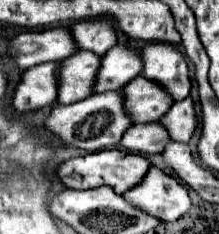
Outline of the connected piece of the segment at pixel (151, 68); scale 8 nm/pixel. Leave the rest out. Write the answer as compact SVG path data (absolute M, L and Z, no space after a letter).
M147 45L139 51L143 61L141 75L157 85L161 85L175 101L181 101L191 91L189 69L185 57L175 47Z

